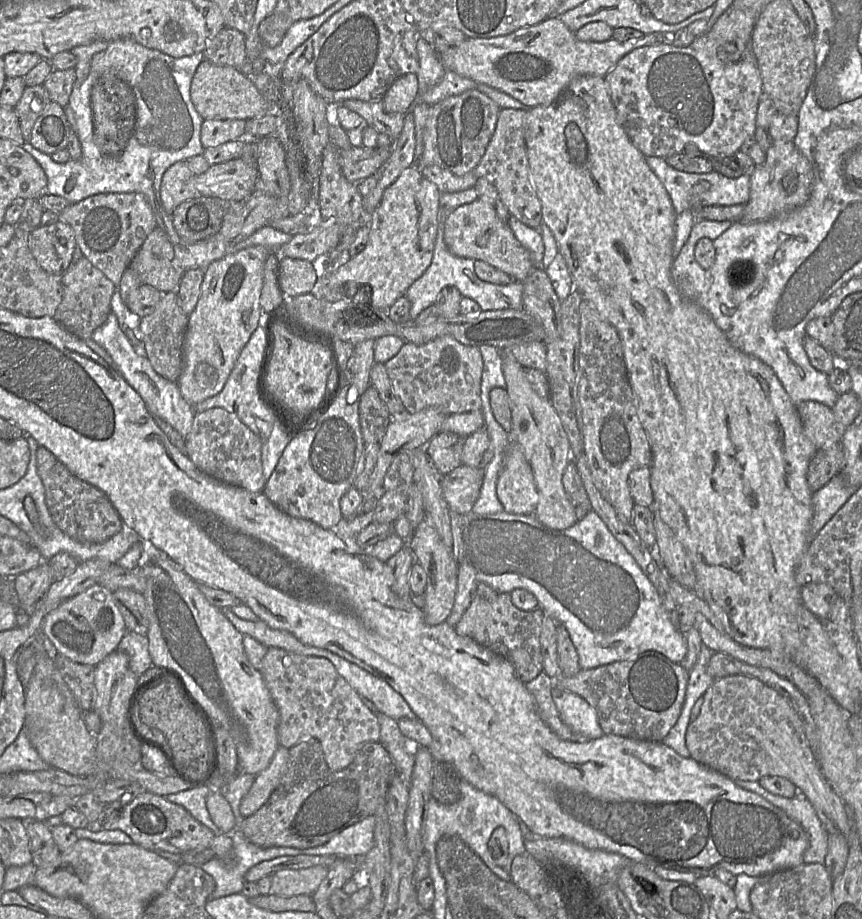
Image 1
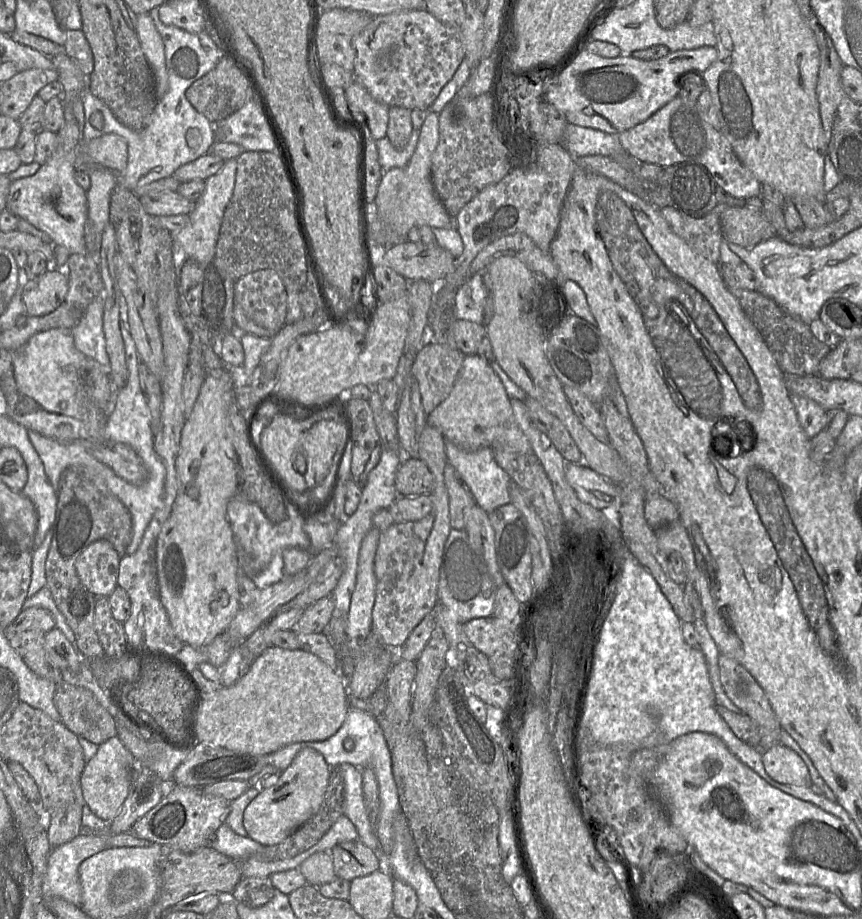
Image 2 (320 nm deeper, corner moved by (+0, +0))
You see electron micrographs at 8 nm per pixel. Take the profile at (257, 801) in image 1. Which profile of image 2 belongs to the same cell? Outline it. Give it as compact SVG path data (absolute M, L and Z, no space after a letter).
M303 748L292 763L281 772L277 783L263 789L244 812L247 834L262 845L276 845L286 839L320 808L329 785L331 767L322 754Z

